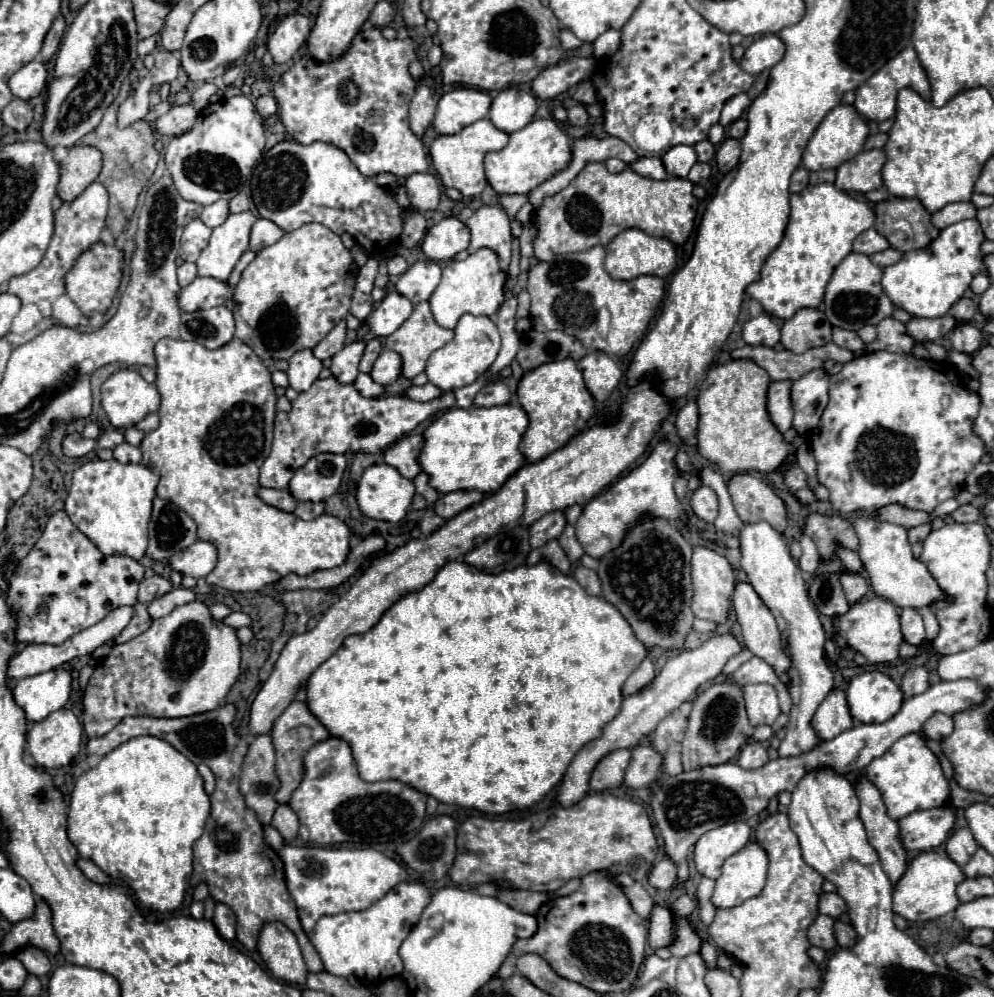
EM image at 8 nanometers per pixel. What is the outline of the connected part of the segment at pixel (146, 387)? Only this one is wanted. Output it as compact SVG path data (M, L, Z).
M120 369L102 383L102 407L116 429L134 427L146 415L158 411L156 385L142 379L136 369Z

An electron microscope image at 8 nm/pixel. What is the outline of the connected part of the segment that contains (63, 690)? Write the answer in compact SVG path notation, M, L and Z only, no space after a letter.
M52 669L16 681L12 693L14 701L24 709L26 721L38 723L66 705L72 691L70 683L72 677L66 669Z

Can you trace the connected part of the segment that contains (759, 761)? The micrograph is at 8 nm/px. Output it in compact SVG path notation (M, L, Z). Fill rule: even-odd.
M762 743L744 745L738 757L738 765L744 769L760 769L766 761L768 761L768 753Z

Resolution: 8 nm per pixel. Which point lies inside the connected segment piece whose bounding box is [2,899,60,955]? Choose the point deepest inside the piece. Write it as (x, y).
(38, 933)

